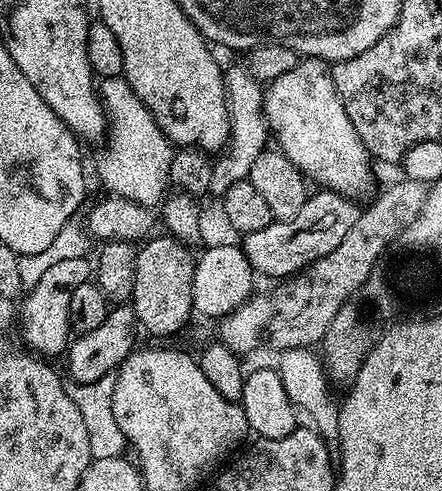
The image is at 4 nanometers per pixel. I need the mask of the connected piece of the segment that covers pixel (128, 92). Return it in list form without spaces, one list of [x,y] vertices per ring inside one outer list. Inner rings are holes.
[[[123,76],[101,79],[98,95],[104,105],[104,115],[108,118],[104,153],[96,164],[100,180],[104,183],[104,192],[155,209],[170,188],[168,175],[174,145],[166,138],[166,134],[162,134],[150,110],[138,98],[138,94],[134,94]]]

